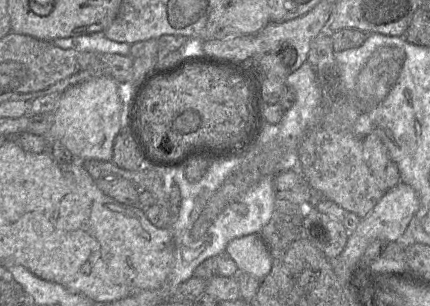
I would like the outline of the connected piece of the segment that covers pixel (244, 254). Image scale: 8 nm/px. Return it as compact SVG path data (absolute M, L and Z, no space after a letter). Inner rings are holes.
M260 233L233 239L228 243L225 252L236 262L239 271L259 280L271 271L272 256Z

